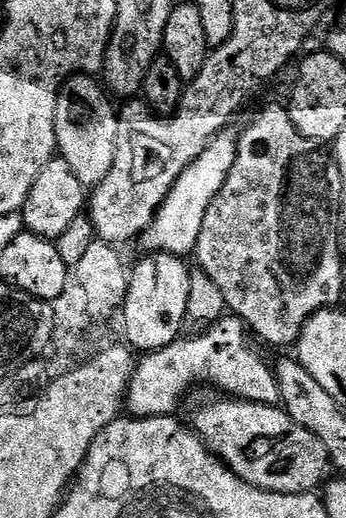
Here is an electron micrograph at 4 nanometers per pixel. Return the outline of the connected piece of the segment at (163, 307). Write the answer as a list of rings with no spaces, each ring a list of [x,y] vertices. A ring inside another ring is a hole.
[[[147,252],[145,256],[138,266],[133,266],[124,306],[125,340],[138,351],[163,349],[183,336],[190,287],[191,266],[185,265],[179,254]]]

